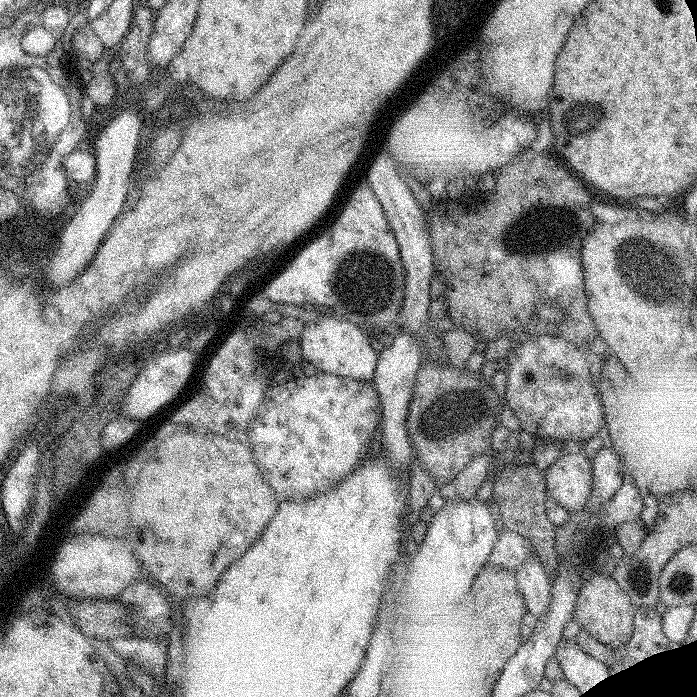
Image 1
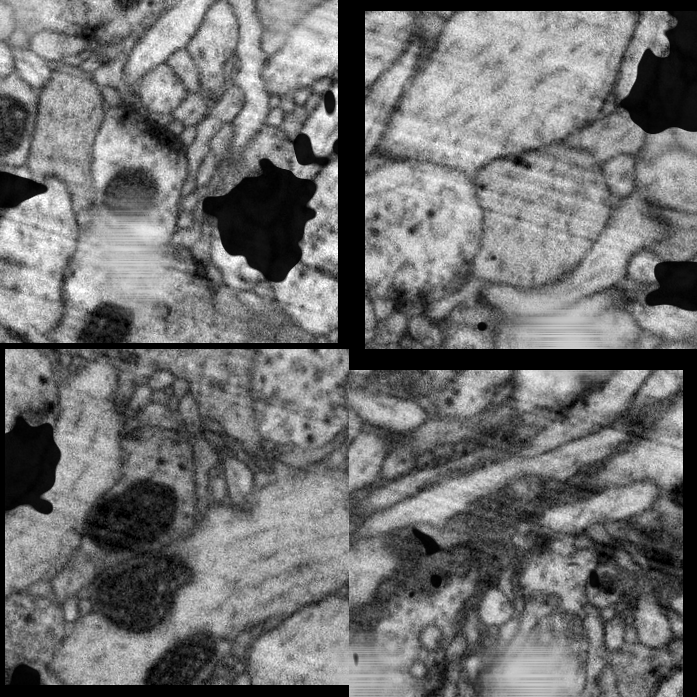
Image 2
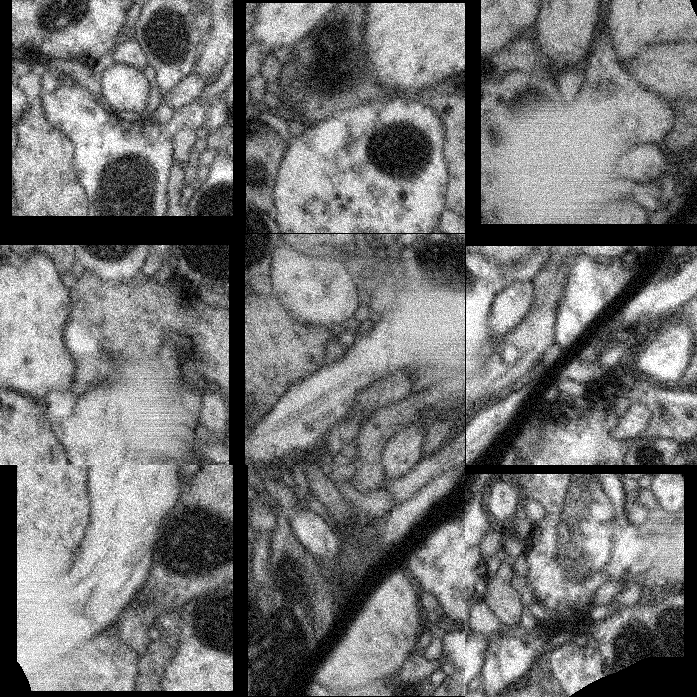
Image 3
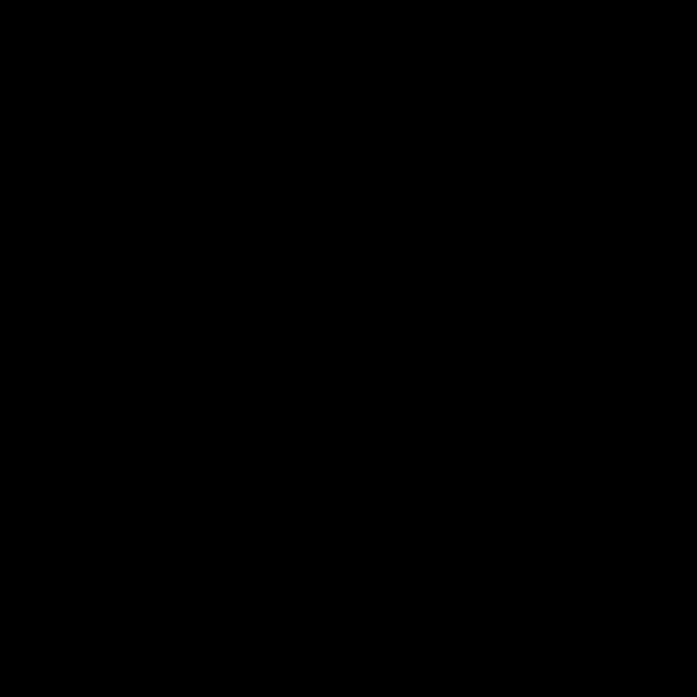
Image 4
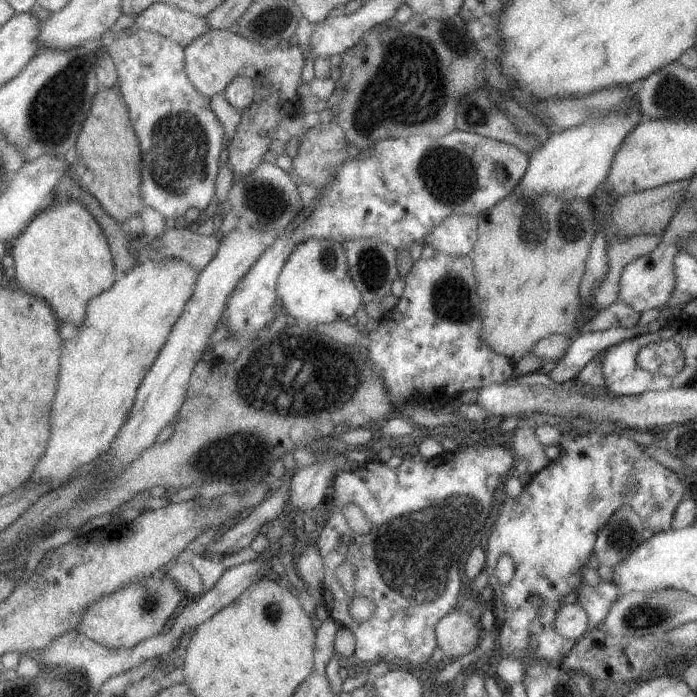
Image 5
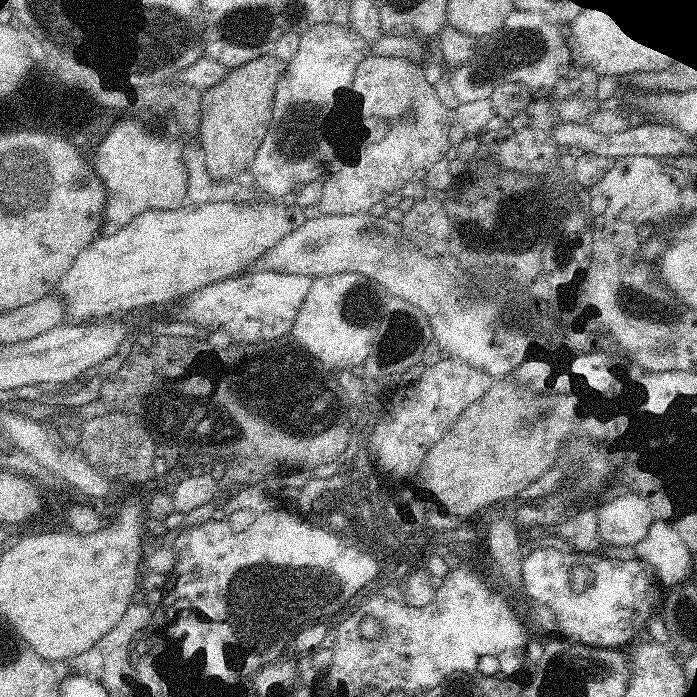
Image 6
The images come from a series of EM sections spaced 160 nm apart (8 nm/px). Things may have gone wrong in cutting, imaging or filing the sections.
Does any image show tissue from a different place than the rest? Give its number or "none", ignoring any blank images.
none

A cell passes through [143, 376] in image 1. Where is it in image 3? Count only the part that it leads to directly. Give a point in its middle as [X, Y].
[595, 293]

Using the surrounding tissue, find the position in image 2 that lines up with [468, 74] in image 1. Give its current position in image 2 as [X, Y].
[109, 484]

